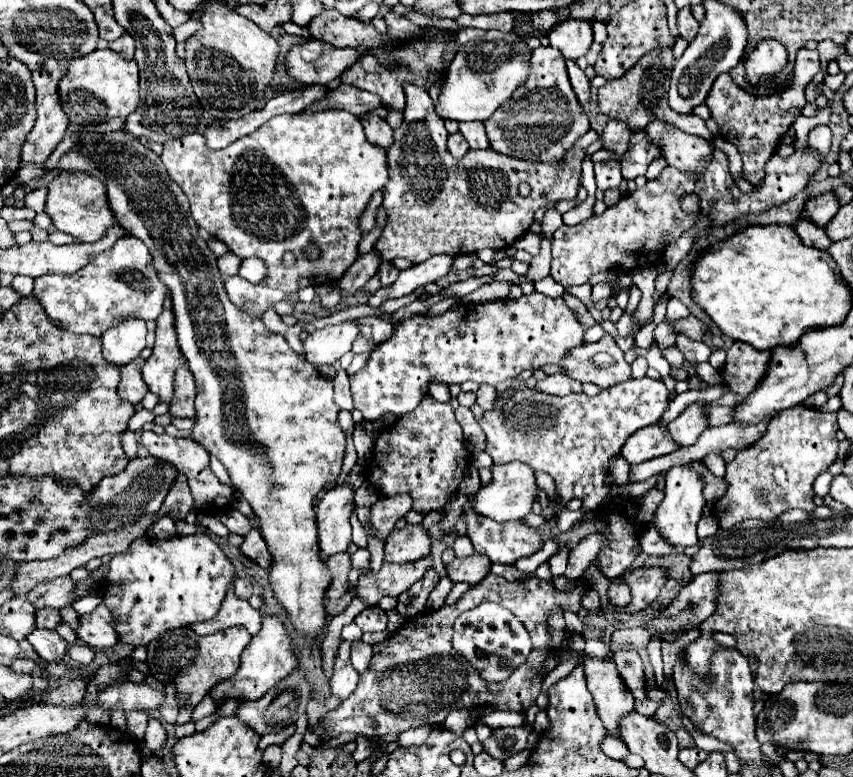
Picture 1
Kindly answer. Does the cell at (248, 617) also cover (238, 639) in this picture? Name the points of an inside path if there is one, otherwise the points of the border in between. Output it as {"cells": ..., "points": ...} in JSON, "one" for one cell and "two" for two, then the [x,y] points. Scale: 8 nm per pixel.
{"cells":"two","points":[[186,626],[187,629],[195,632],[198,636],[217,634],[231,627],[244,627],[251,636]]}

